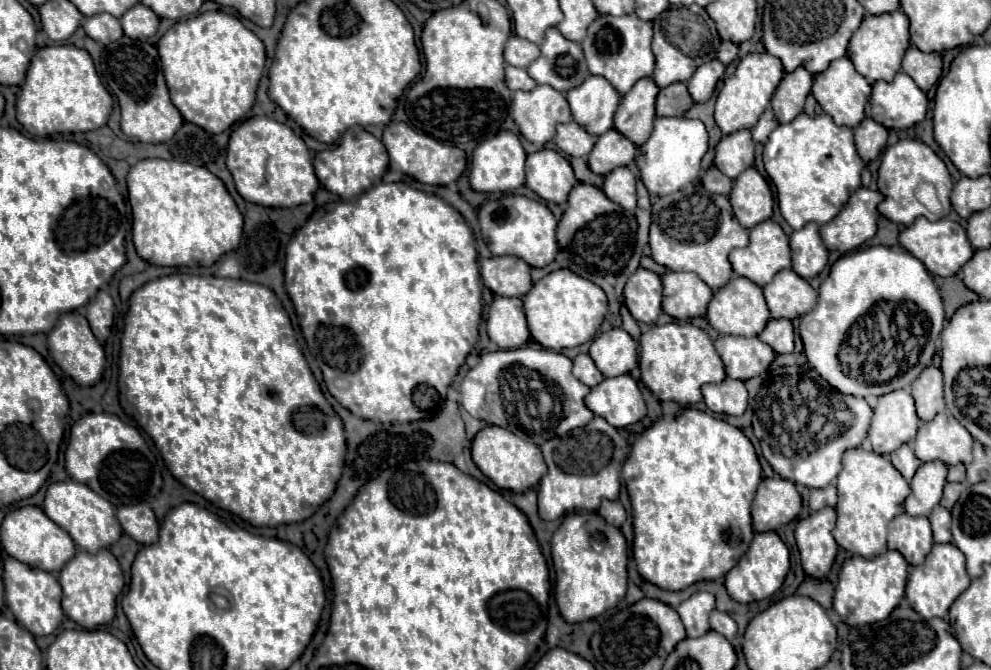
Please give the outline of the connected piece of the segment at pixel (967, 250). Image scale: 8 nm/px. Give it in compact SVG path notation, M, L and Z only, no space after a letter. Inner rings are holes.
M917 218L911 226L903 228L901 234L899 234L899 244L911 252L915 258L919 258L925 268L935 274L935 276L953 276L953 274L959 274L961 268L971 260L973 256L973 248L967 240L967 234L965 234L965 228L951 220L951 218L941 218L941 220L927 220L927 218Z

